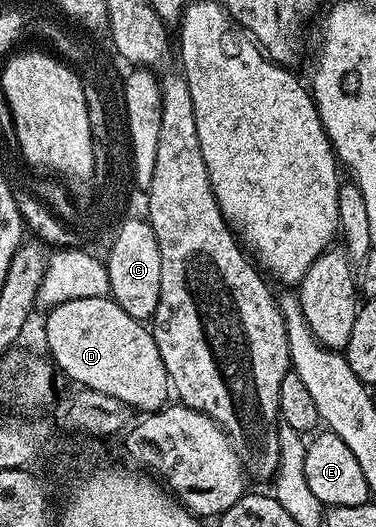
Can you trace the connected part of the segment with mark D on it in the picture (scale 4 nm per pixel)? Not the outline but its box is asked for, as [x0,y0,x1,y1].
[44,295,170,414]

